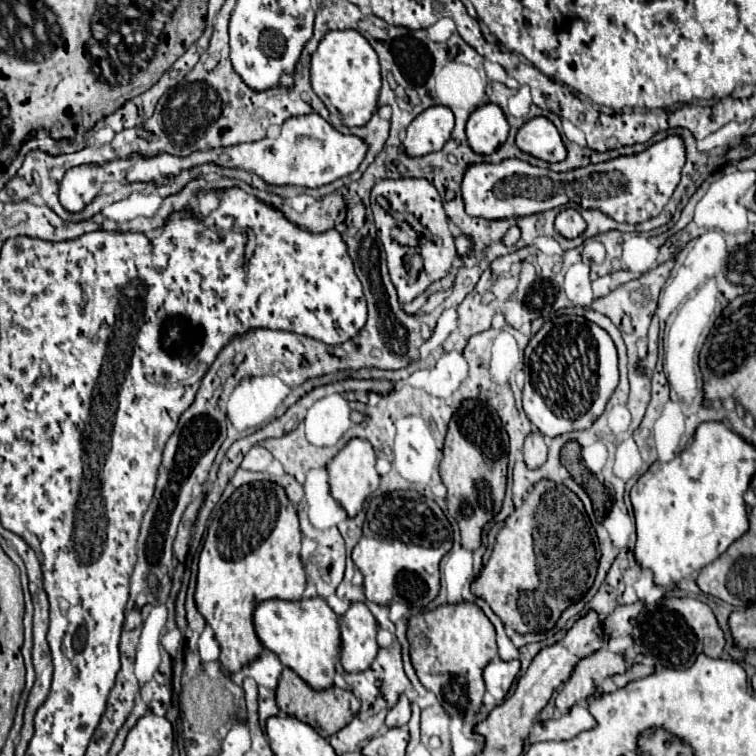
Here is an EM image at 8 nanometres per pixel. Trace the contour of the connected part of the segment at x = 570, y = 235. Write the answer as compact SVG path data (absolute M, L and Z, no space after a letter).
M563 209L555 219L555 227L567 239L575 239L585 231L585 219L579 215L577 209Z

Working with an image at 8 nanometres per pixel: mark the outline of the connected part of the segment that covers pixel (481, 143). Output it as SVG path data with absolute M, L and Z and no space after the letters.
M485 103L477 107L467 121L467 139L475 153L489 155L509 135L509 121L499 105Z

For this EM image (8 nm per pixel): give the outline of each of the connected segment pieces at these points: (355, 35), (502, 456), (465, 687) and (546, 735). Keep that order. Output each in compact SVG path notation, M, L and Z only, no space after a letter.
M355 29L327 31L317 51L311 55L311 85L325 105L327 101L333 103L343 125L365 125L377 109L377 95L381 89L379 59L375 49Z
M467 399L453 413L441 459L441 479L447 487L447 509L461 531L461 545L475 551L481 545L481 531L499 509L507 485L509 437L497 411L479 399Z
M471 601L443 603L431 611L409 617L411 663L423 687L435 693L443 709L451 715L475 715L483 703L483 667L497 655L495 627Z
M573 705L567 715L561 715L559 719L549 719L549 721L537 723L531 729L529 737L525 739L525 749L531 743L537 743L537 741L565 741L565 739L573 739L575 735L579 735L581 731L587 731L591 727L595 727L595 719L589 715L587 707Z

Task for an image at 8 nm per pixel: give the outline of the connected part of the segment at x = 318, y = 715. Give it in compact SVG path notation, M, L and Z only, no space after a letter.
M285 667L279 677L279 685L277 685L277 705L279 705L281 713L297 717L299 721L311 725L321 737L329 739L333 733L337 733L341 727L345 727L349 723L349 719L353 719L353 715L357 715L361 701L353 695L353 691L341 689L341 687L315 691L297 673L293 673L289 667Z

